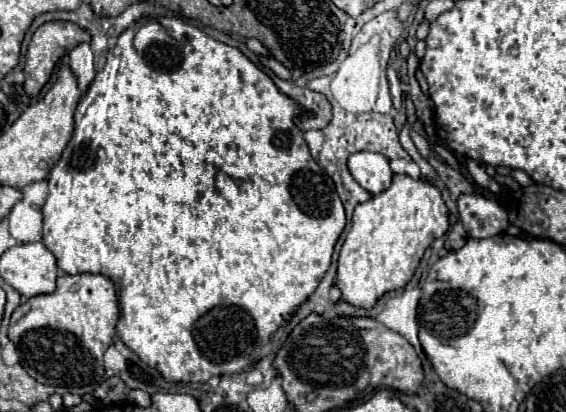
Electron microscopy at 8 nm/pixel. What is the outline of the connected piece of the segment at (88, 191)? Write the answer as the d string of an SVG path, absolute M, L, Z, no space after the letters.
M159 16L159 18L143 18L143 20L147 20L147 22L143 22L141 26L137 22L137 26L127 28L117 38L115 48L107 52L107 62L105 62L103 70L99 70L95 74L95 80L91 82L91 86L87 88L85 96L81 98L81 102L79 102L79 106L75 110L75 132L73 132L73 138L69 142L69 146L65 148L61 160L49 172L49 196L47 196L45 204L43 204L43 244L55 254L57 266L65 274L73 274L73 276L75 274L103 274L103 276L113 280L113 284L117 288L117 294L119 294L119 304L121 304L121 316L119 316L119 322L117 322L117 334L125 342L125 346L131 348L145 364L157 368L163 374L163 378L169 380L169 382L207 382L211 376L235 374L235 372L247 370L257 360L257 356L261 352L261 346L265 346L269 342L269 336L281 326L281 322L289 314L293 314L309 298L309 294L317 288L317 284L321 282L321 278L325 276L325 272L331 266L331 256L333 256L335 242L337 242L337 238L341 236L341 232L345 228L345 210L343 210L343 204L341 204L341 200L339 200L339 196L335 192L333 180L327 174L321 174L319 164L311 158L311 154L307 150L307 142L303 138L303 132L295 124L297 118L303 118L303 116L313 118L315 116L313 112L305 110L301 104L297 104L295 100L285 96L273 84L273 80L261 68L257 68L239 48L233 48L233 46L227 46L223 42L213 40L211 36L207 36L199 28L187 24L179 16Z

